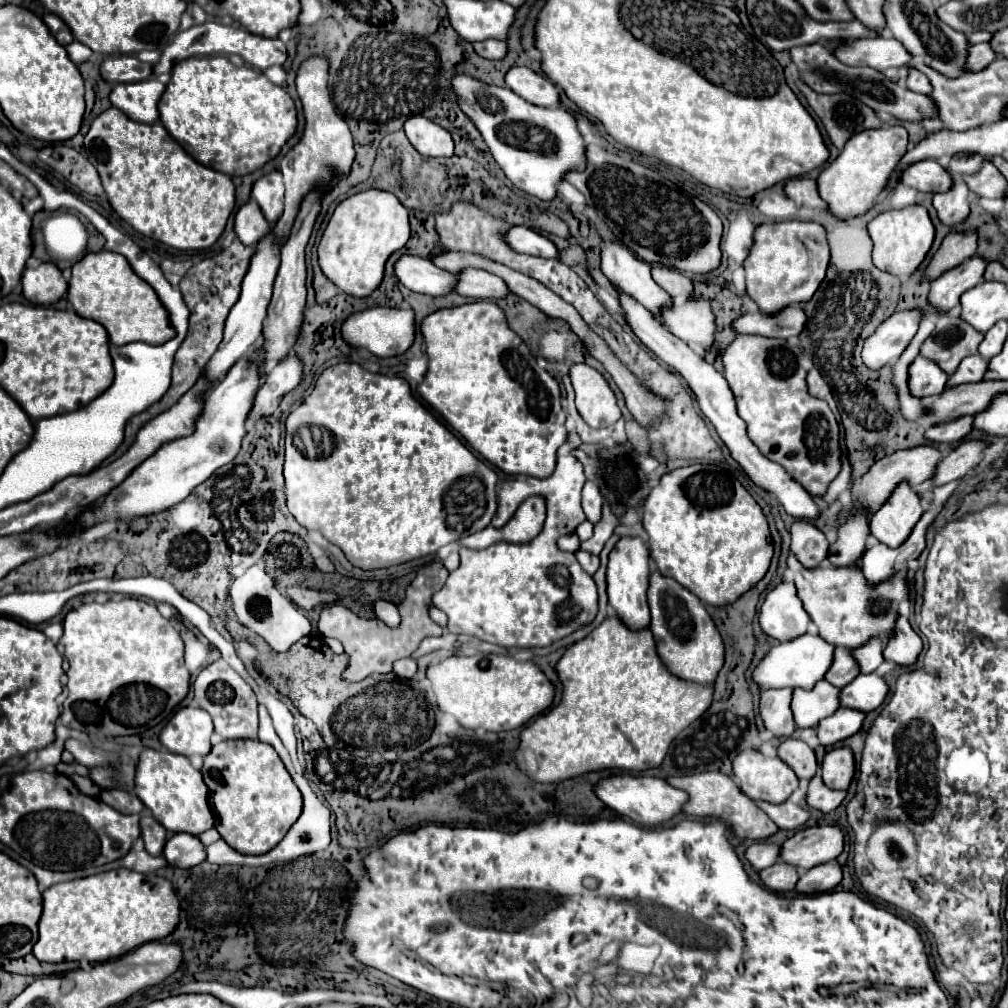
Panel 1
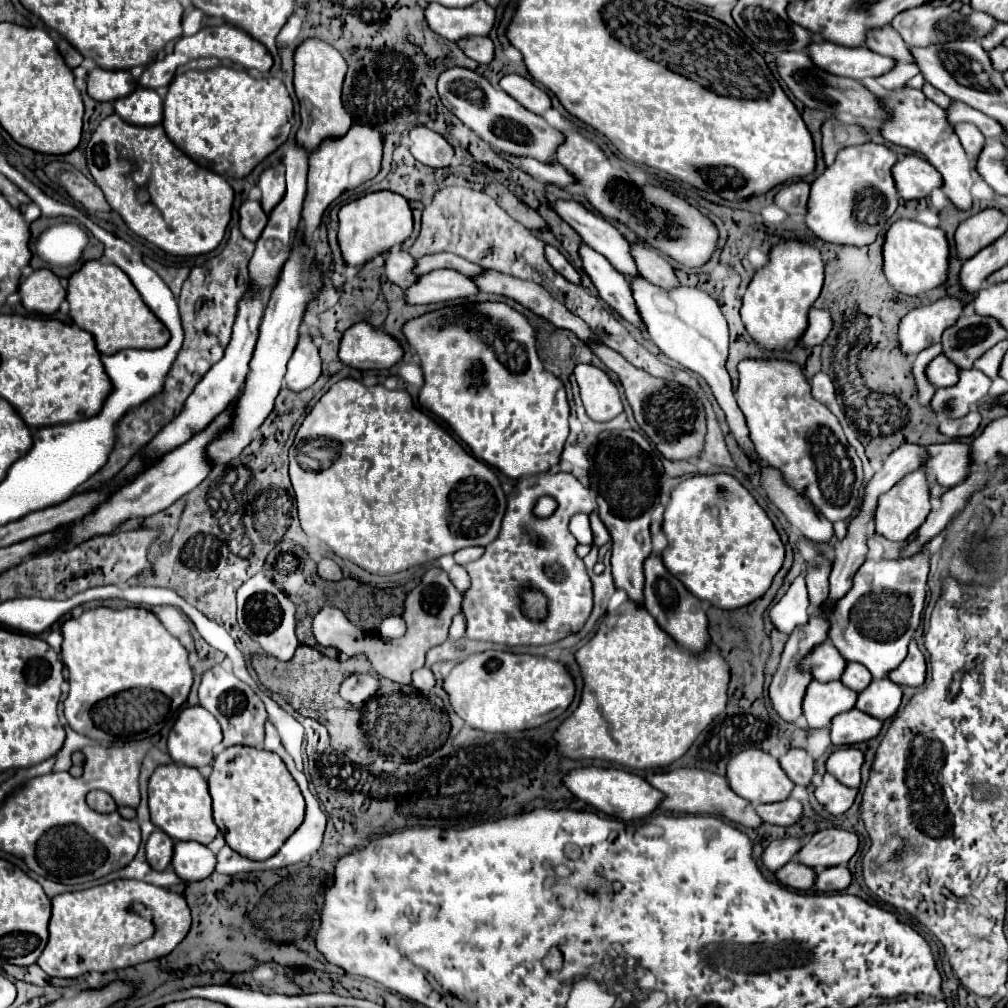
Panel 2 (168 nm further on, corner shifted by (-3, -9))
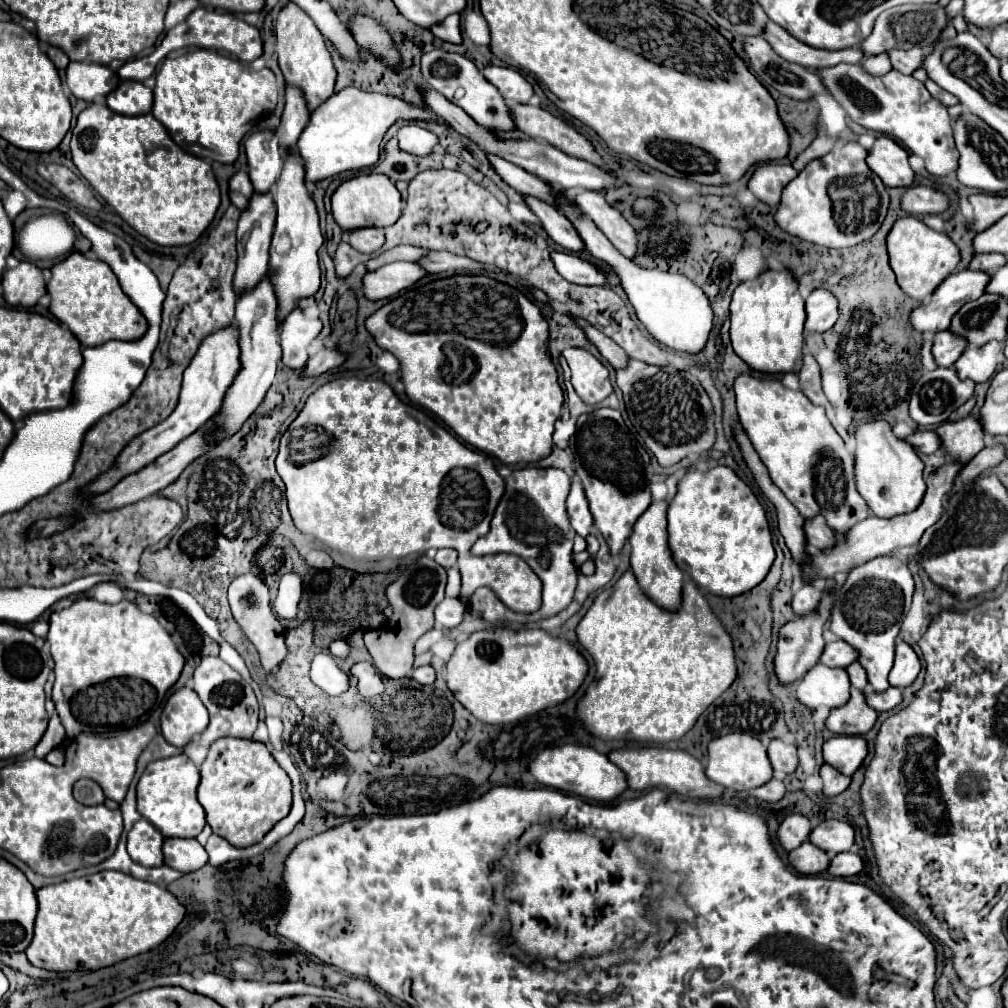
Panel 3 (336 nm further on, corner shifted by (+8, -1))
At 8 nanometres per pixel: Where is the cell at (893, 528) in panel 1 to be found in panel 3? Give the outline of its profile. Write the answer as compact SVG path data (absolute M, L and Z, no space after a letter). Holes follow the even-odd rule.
M869 420L855 428L855 484L857 492L865 498L871 512L879 518L913 512L925 494L923 462L915 448L897 438L885 420Z

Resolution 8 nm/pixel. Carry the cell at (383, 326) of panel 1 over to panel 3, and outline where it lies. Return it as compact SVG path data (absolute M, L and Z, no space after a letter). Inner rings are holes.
M323 348L323 350L319 350L319 352L313 356L313 360L307 362L307 366L301 370L301 376L303 376L303 378L315 378L315 376L319 376L319 374L331 370L331 368L341 366L341 364L345 362L345 358L347 358L347 356L345 356L343 352Z

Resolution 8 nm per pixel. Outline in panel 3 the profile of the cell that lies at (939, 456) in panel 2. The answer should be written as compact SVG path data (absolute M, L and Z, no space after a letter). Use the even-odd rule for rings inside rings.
M969 414L955 422L945 422L937 426L943 448L951 454L953 460L969 462L975 452L985 448L985 430L979 422L979 414Z

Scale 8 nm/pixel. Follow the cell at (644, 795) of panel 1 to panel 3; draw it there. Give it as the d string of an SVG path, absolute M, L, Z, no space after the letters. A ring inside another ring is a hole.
M567 744L567 746L547 748L535 760L529 762L527 770L539 784L545 784L549 788L557 788L563 792L573 792L577 796L583 796L595 802L611 802L613 798L617 798L621 792L627 790L627 782L621 770L613 762L609 762L605 754L589 746Z

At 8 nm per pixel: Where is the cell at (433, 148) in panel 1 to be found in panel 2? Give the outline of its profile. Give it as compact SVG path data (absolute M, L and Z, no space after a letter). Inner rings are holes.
M416 126L410 130L410 140L412 140L410 152L418 162L432 168L450 166L454 158L454 148L438 132L426 126Z

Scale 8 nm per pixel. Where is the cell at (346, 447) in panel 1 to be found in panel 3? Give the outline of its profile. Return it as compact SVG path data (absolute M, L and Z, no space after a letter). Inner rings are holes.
M337 378L327 382L325 386L321 386L315 394L311 394L305 402L305 408L299 412L299 416L291 422L291 426L287 428L287 432L281 436L281 448L279 448L279 456L277 456L277 472L281 476L281 480L285 482L285 496L289 500L289 512L291 518L295 522L295 526L303 532L303 534L311 534L317 540L321 540L323 544L327 544L333 550L339 550L355 560L377 560L377 558L403 558L407 554L423 554L429 548L453 548L458 552L458 566L461 572L461 598L469 598L479 586L489 586L509 608L519 610L519 612L535 612L541 604L541 580L537 578L537 574L529 568L529 564L513 554L497 554L492 556L473 556L471 554L471 546L475 544L477 538L485 536L489 532L489 522L493 518L493 512L505 492L505 480L497 474L493 460L479 452L479 450L471 450L465 444L461 444L453 434L449 434L439 422L435 422L433 418L429 418L423 410L403 404L397 394L391 390L389 384L385 384L383 380L361 380L361 378Z

